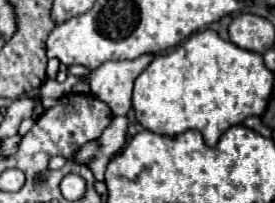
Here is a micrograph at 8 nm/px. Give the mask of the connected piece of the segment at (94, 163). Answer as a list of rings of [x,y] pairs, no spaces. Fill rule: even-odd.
[[[119,116],[111,122],[111,126],[103,132],[103,136],[97,142],[85,144],[77,154],[75,160],[81,164],[89,164],[89,168],[95,174],[95,180],[105,180],[105,168],[111,156],[125,144],[125,132],[127,132],[127,116]]]

